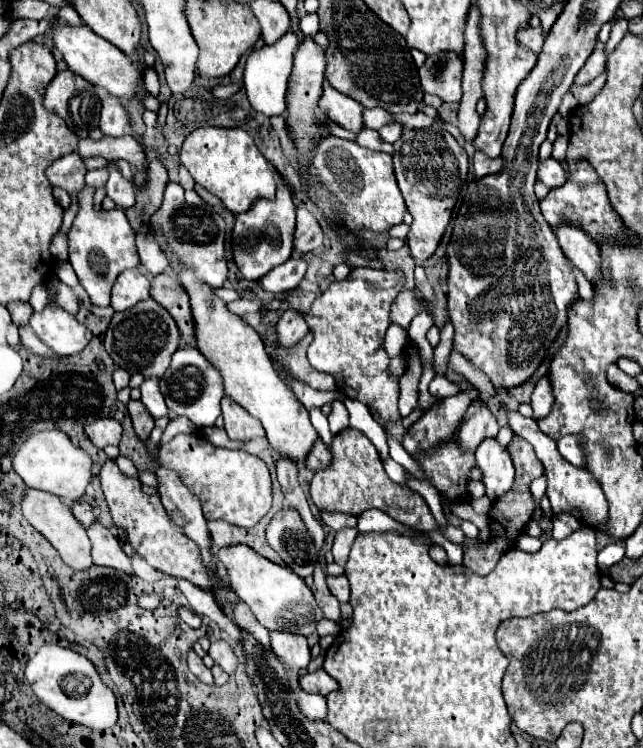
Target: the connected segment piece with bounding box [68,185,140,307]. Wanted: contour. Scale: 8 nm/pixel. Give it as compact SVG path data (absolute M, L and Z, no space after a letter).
M84 185L76 193L78 213L68 231L68 261L74 267L80 285L90 295L90 301L104 307L110 305L110 289L116 277L132 267L140 265L138 249L134 243L134 231L126 219L124 209L94 209L94 187Z

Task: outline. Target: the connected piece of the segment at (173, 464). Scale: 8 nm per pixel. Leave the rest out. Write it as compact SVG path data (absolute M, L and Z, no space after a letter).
M176 435L172 441L160 447L158 459L162 465L180 473L184 485L196 493L202 503L204 517L224 519L238 527L254 527L272 505L270 471L262 459L250 455L244 449L230 451L212 445L202 435Z

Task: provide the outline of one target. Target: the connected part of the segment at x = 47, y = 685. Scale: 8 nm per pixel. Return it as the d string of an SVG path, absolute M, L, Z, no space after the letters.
M48 643L44 645L26 665L26 679L36 693L36 697L46 703L52 711L62 715L64 719L70 719L74 723L80 723L90 729L108 729L116 723L118 711L116 711L116 695L114 691L102 683L94 663L86 659L84 655Z

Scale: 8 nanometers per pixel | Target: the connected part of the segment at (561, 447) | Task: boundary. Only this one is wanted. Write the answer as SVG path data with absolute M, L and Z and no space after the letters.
M562 437L558 441L558 453L576 467L584 465L584 453L580 449L580 437Z

